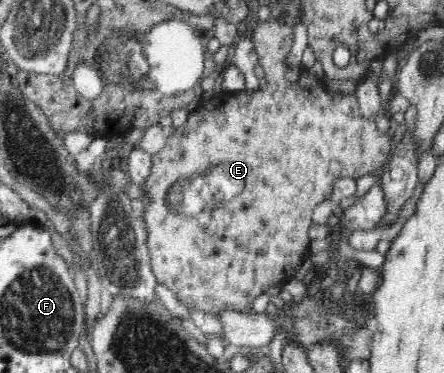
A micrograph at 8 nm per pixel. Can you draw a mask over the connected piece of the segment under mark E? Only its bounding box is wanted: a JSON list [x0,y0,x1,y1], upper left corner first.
[138,22,394,316]

